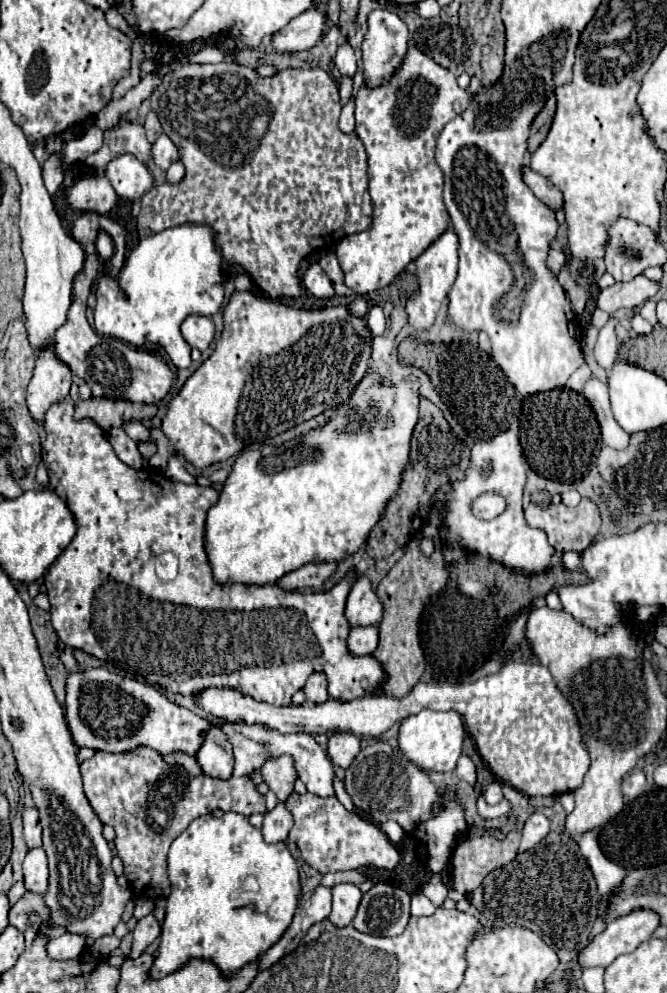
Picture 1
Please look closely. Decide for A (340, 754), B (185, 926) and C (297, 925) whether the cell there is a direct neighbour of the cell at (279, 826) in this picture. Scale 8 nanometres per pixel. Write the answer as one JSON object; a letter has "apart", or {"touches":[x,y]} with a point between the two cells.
{"A":"apart","B":{"touches":[267,842]},"C":"apart"}

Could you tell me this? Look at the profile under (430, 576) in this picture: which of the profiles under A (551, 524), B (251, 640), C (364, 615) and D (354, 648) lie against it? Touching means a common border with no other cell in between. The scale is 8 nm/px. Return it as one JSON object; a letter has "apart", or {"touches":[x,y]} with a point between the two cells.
{"A":"apart","B":{"touches":[383,671]},"C":{"touches":[381,605]},"D":{"touches":[377,639]}}

